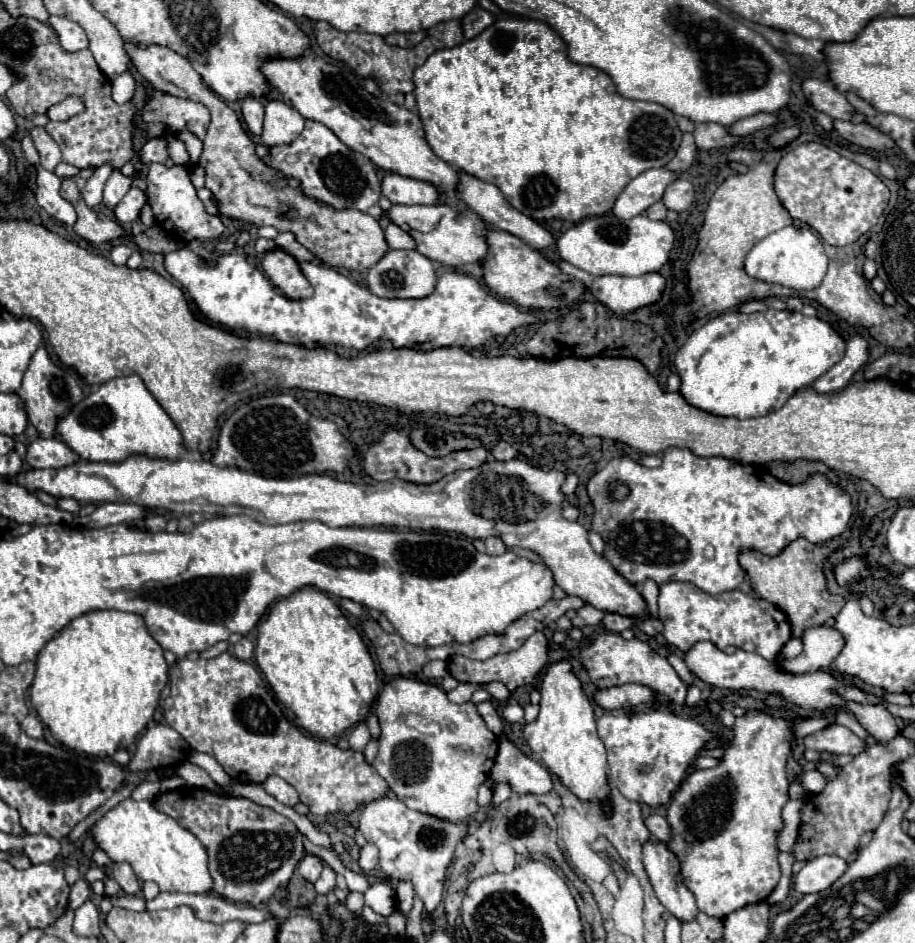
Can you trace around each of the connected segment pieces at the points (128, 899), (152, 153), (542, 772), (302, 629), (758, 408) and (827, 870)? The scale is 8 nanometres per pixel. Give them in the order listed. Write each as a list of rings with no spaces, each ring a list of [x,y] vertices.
[[[116,896],[116,898],[110,898],[110,902],[112,902],[114,906],[126,908],[126,910],[146,912],[146,900],[144,900],[144,898],[138,898],[138,896]]]
[[[166,138],[146,140],[144,146],[140,148],[140,160],[144,164],[152,164],[152,162],[164,164],[168,160],[168,142],[166,142]]]
[[[502,738],[498,756],[490,770],[490,778],[498,782],[508,782],[514,792],[520,794],[548,794],[554,788],[550,772],[536,760],[528,758],[512,740]]]
[[[302,588],[292,596],[278,600],[268,610],[264,620],[258,624],[254,658],[270,688],[278,694],[278,700],[296,716],[296,726],[320,740],[336,738],[344,730],[364,722],[380,689],[375,664],[366,644],[362,642],[362,636],[344,618],[342,610],[316,588]]]
[[[734,310],[712,318],[700,330],[690,334],[690,338],[676,352],[674,366],[680,376],[680,394],[690,406],[714,416],[732,416],[744,420],[766,416],[782,408],[796,390],[810,386],[816,378],[840,362],[844,352],[846,344],[842,336],[816,316],[806,318],[804,314],[796,312],[742,314]]]
[[[826,854],[810,860],[796,876],[794,876],[794,888],[802,894],[822,892],[830,888],[848,868],[848,862],[840,856]]]

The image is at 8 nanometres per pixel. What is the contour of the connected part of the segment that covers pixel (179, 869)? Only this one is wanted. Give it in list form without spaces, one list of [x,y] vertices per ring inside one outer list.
[[[126,798],[92,824],[92,838],[112,862],[128,862],[142,880],[152,880],[162,892],[210,892],[208,854],[200,840],[174,818],[158,812],[150,800]]]

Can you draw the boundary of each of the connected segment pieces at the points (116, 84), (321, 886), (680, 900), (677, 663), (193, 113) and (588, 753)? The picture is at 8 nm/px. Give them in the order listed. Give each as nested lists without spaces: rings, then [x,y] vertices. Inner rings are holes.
[[[124,72],[120,76],[116,76],[111,81],[112,98],[116,104],[126,104],[130,102],[132,94],[134,94],[134,78],[130,72]]]
[[[324,866],[324,870],[322,870],[318,882],[314,884],[314,888],[316,888],[318,894],[324,894],[324,896],[328,892],[332,892],[336,888],[336,872],[330,866]]]
[[[646,842],[644,866],[654,886],[658,900],[668,912],[672,912],[680,922],[690,922],[698,914],[694,894],[682,888],[682,876],[678,876],[678,860],[666,848],[664,842]]]
[[[668,656],[668,662],[674,666],[674,670],[678,672],[678,676],[680,676],[688,686],[692,686],[694,676],[692,676],[692,672],[688,670],[688,666],[682,662],[682,658],[678,658],[678,656]]]
[[[156,90],[152,100],[146,104],[146,108],[142,112],[142,120],[164,122],[168,126],[168,130],[172,130],[172,132],[190,128],[200,140],[204,140],[208,124],[210,124],[210,112],[200,102],[182,100],[182,98]]]
[[[562,658],[558,662],[552,662],[546,668],[546,674],[540,684],[540,714],[536,722],[524,726],[524,738],[530,746],[530,750],[546,764],[546,768],[556,774],[564,786],[568,786],[578,798],[582,800],[606,800],[606,748],[596,732],[596,718],[594,708],[582,690],[582,684],[578,676],[572,672],[572,664]]]

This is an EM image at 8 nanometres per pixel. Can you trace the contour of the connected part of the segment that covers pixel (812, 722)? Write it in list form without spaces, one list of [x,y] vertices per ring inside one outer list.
[[[824,714],[824,716],[806,718],[806,720],[798,722],[798,724],[794,724],[794,734],[800,736],[800,738],[804,738],[804,736],[808,736],[808,734],[812,734],[812,732],[818,732],[818,730],[822,730],[822,728],[826,728],[826,726],[830,726],[830,724],[834,724],[834,714]]]

